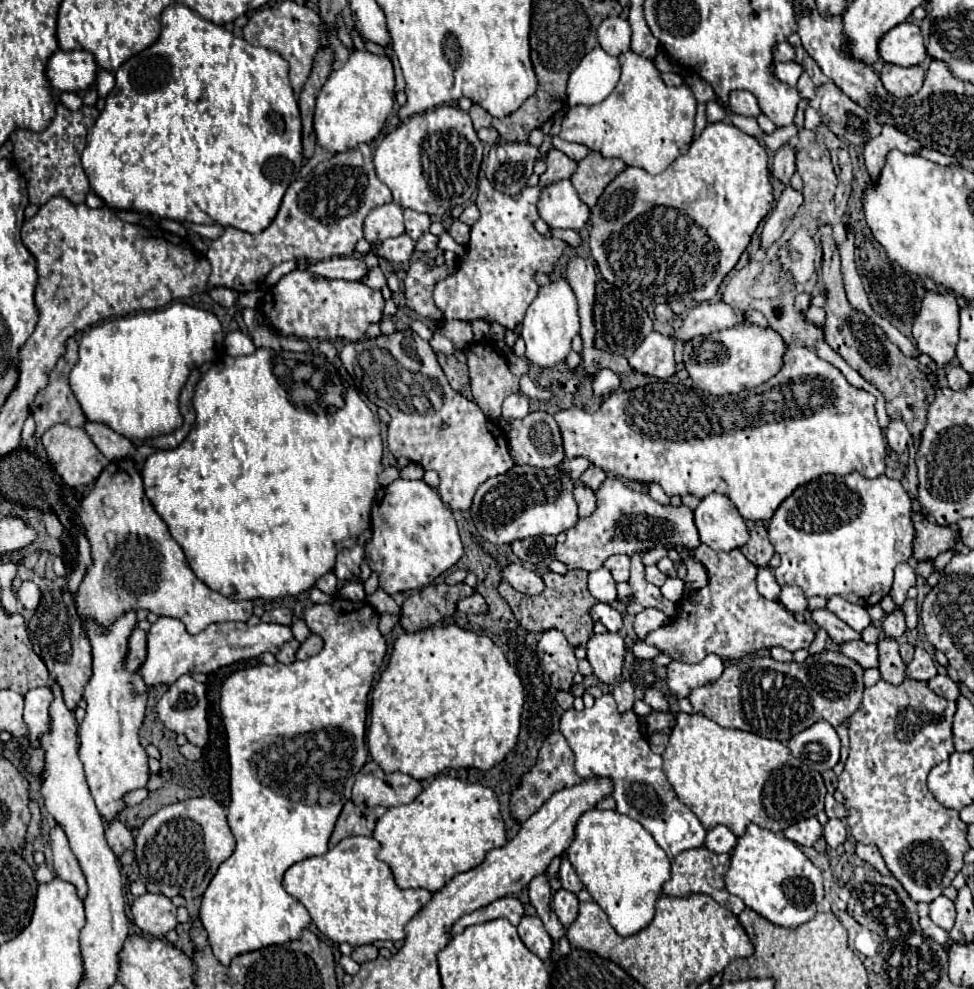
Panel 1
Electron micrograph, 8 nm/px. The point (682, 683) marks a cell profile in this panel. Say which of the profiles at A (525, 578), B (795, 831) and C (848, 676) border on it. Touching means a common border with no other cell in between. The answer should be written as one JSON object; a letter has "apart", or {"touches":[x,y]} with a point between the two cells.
{"A":"apart","B":"apart","C":{"touches":[709,681]}}

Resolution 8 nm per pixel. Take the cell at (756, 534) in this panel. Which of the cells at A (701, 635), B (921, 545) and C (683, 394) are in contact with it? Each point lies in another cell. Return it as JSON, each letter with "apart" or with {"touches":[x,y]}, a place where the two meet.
{"A":{"touches":[746,558]},"B":"apart","C":{"touches":[758,523]}}

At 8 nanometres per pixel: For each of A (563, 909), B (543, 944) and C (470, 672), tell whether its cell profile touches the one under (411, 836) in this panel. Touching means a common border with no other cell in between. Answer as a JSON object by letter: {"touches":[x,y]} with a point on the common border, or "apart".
{"A":"apart","B":"apart","C":{"touches":[433,778]}}

